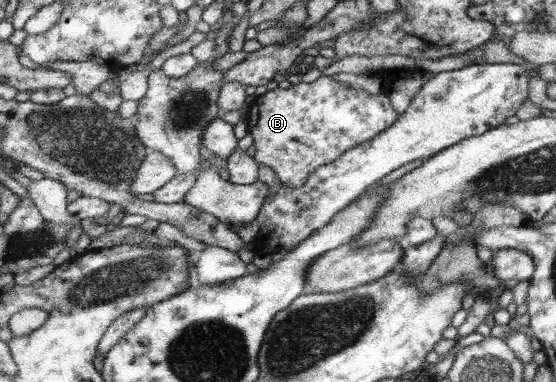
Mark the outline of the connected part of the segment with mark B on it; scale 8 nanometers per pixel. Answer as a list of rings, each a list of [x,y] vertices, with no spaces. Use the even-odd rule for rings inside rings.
[[[320,74],[311,83],[291,80],[287,84],[268,90],[249,107],[248,132],[253,136],[254,160],[273,169],[283,187],[299,188],[307,182],[315,170],[339,159],[341,154],[350,151],[361,143],[382,134],[398,119],[389,98],[383,94],[370,94],[363,88],[356,90],[347,82],[339,82],[332,76]]]

